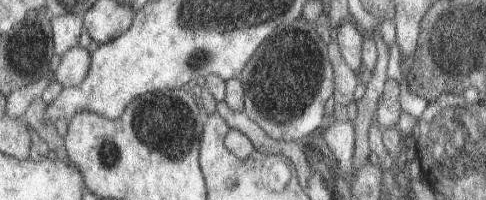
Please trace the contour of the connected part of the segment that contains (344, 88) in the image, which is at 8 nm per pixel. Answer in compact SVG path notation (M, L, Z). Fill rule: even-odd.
M331 41L329 45L329 53L327 57L331 59L331 65L335 69L335 103L341 103L341 105L349 105L353 101L353 89L355 85L359 85L359 73L353 71L345 59L343 59L343 53L341 53L341 47L337 41Z

